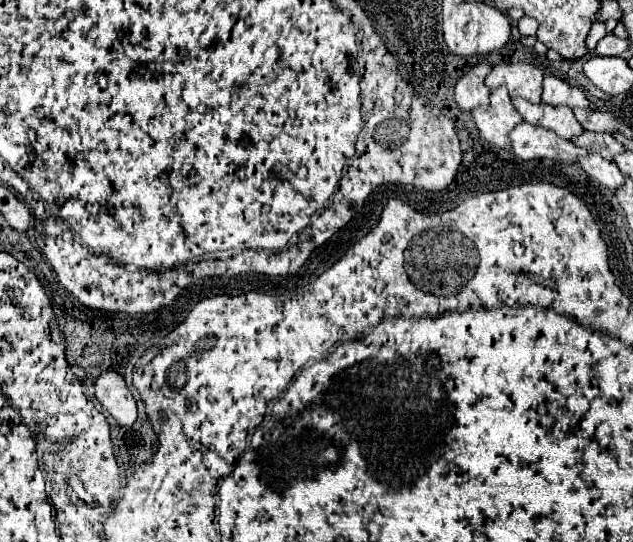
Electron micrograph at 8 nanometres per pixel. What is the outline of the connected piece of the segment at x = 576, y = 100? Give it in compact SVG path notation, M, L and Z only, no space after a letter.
M545 75L543 79L543 103L553 107L567 105L571 109L589 109L591 103L579 87L571 87L569 83L557 79L555 75Z

